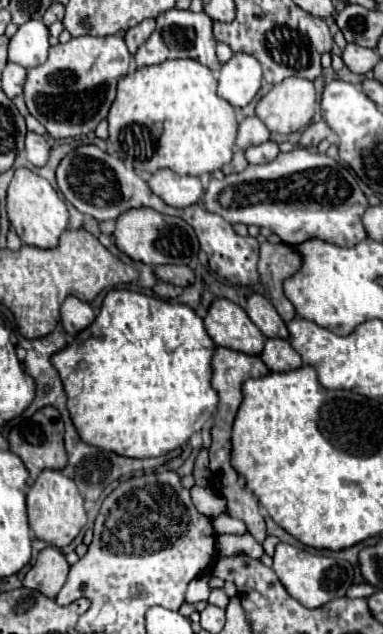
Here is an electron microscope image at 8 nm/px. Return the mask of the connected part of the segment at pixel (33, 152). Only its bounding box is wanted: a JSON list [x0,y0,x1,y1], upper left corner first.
[25,133,49,167]

